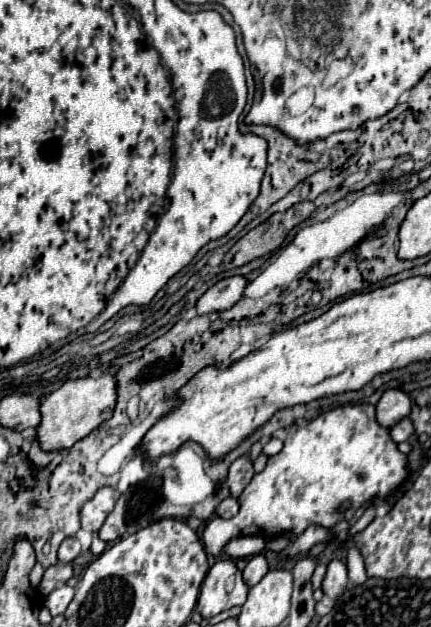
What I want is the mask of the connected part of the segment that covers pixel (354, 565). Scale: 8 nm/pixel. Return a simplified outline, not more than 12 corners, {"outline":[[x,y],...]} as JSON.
{"outline":[[355,545],[347,553],[349,581],[367,579],[361,551]]}

